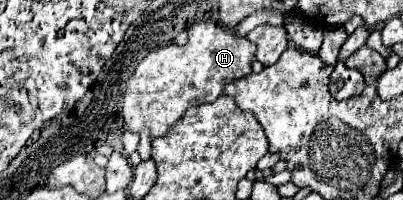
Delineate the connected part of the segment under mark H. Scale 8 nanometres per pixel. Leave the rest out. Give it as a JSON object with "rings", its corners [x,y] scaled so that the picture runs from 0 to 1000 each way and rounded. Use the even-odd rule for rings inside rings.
{"rings":[[[481,115],[467,145],[462,225],[412,225],[372,255],[367,285],[337,330],[308,455],[303,585],[313,645],[328,665],[362,645],[377,695],[412,675],[417,635],[432,625],[467,535],[536,505],[566,405],[625,365],[630,285],[635,225],[610,185],[586,185],[581,165],[541,135],[541,115]]]}

